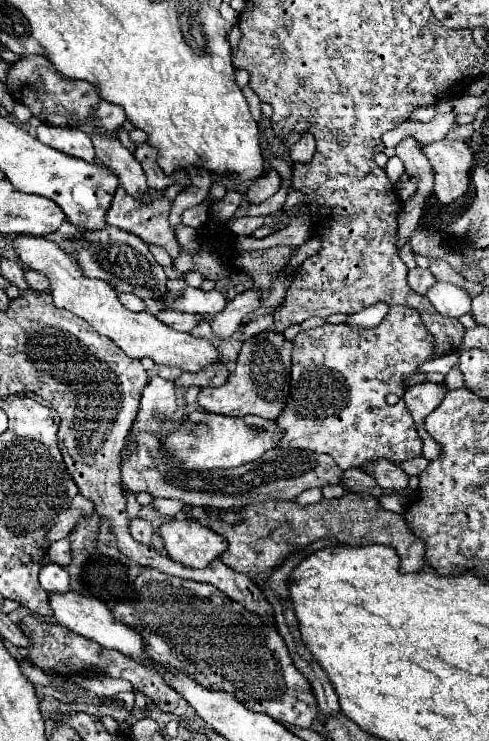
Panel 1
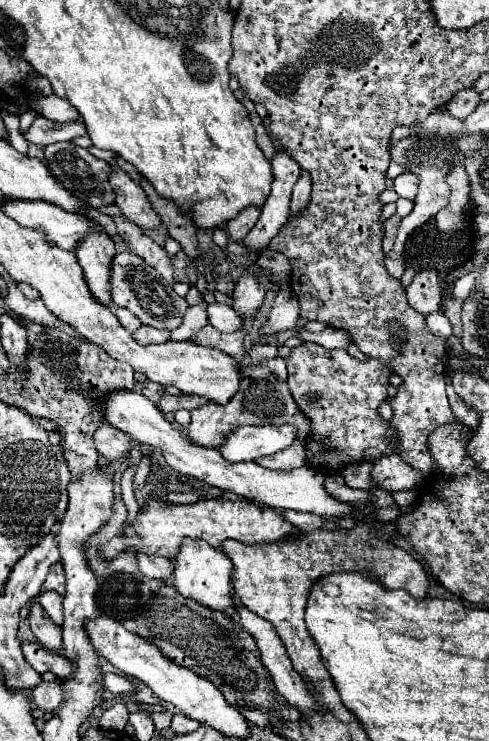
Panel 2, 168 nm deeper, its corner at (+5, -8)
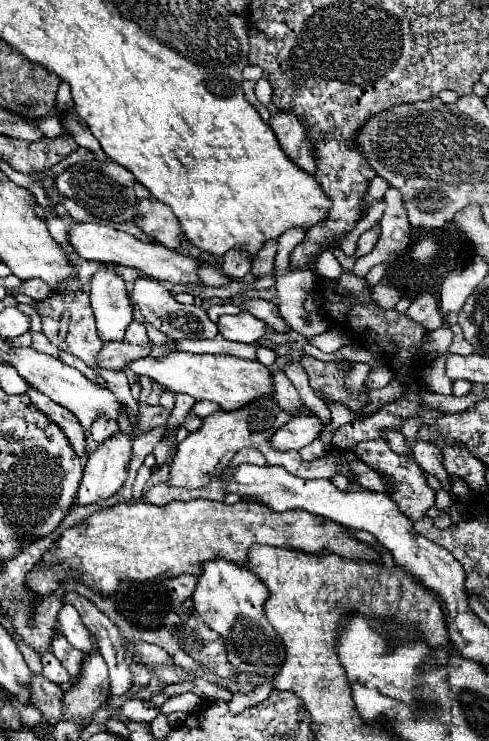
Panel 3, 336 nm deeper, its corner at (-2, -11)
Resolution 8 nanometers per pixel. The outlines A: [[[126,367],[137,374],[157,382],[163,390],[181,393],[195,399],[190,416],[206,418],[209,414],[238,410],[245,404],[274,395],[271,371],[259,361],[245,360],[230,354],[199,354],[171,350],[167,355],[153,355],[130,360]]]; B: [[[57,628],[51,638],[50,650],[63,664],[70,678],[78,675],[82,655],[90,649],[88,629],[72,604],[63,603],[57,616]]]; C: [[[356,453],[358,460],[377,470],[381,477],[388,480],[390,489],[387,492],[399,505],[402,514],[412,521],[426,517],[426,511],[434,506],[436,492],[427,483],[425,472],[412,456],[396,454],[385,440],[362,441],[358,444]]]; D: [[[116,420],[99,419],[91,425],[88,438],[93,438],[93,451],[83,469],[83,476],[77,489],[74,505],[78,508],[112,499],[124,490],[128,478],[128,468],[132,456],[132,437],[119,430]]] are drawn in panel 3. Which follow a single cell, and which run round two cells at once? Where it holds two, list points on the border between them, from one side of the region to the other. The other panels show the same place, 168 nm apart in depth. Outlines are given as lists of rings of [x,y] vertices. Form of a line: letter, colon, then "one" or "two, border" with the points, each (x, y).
A: two, border (196, 401), (200, 399), (211, 400), (220, 409)
B: two, border (58, 628), (62, 635), (82, 654)
C: one
D: two, border (121, 432), (106, 442), (95, 446)

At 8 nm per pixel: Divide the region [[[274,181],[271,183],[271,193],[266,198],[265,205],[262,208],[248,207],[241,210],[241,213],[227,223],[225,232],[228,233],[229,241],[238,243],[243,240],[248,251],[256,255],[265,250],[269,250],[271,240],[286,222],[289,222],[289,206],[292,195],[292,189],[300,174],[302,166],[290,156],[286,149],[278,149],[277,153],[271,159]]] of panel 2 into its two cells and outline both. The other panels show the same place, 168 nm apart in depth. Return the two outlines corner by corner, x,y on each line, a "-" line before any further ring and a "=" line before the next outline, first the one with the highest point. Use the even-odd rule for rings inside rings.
278,149
271,164
274,175
271,193
261,208
258,222
243,239
248,251
256,255
269,250
273,237
289,222
292,189
303,171
286,149
=
248,207
241,210
241,213
239,213
235,219
231,219
225,228
229,241
235,241
236,243
242,241
251,229
253,229
254,224
258,222
260,213
261,208

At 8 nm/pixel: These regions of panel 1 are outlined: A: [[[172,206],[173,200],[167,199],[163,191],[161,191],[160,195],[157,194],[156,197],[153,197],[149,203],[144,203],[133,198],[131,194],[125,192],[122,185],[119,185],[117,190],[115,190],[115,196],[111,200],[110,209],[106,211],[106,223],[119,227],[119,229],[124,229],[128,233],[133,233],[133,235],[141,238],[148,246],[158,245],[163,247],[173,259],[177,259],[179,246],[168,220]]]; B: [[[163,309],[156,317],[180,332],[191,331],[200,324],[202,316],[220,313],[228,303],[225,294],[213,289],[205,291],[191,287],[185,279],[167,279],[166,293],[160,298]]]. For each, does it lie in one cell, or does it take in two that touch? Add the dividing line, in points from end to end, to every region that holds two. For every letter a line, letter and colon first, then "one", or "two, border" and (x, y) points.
A: one
B: two, border (164, 310), (191, 312), (201, 316)

